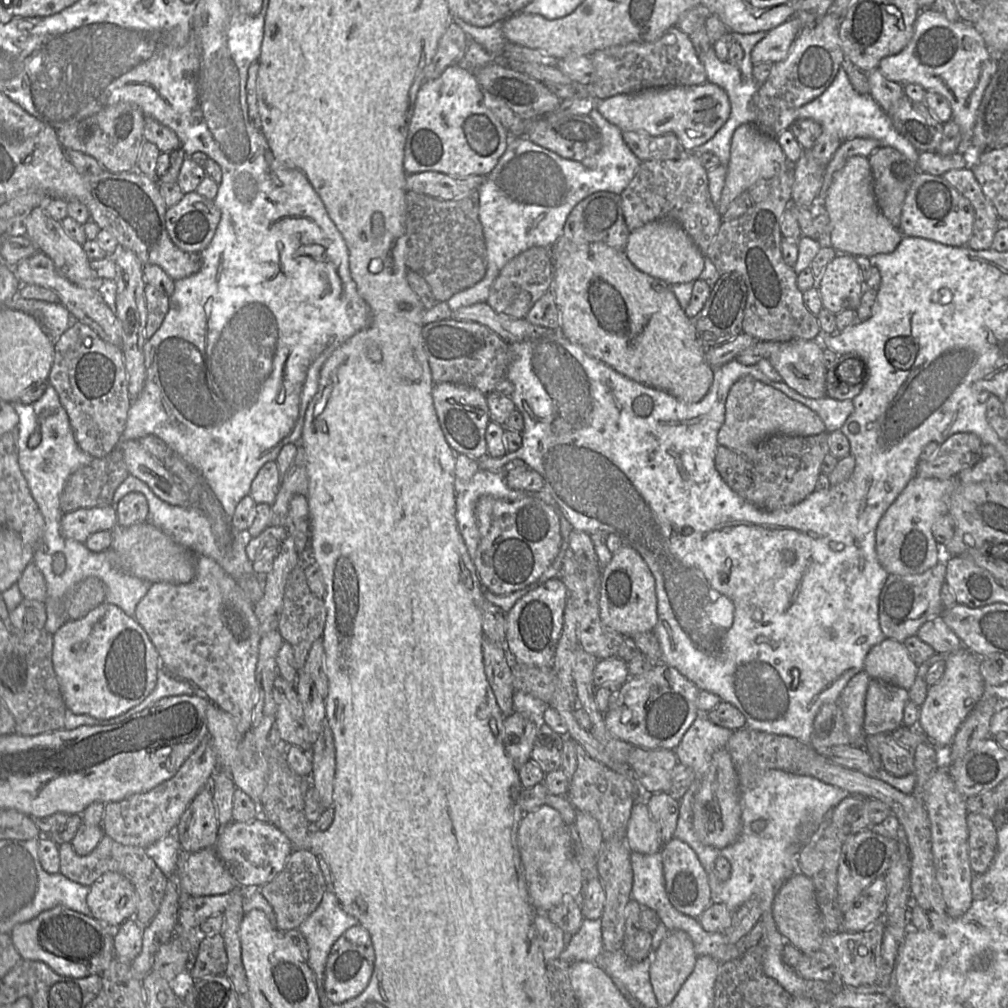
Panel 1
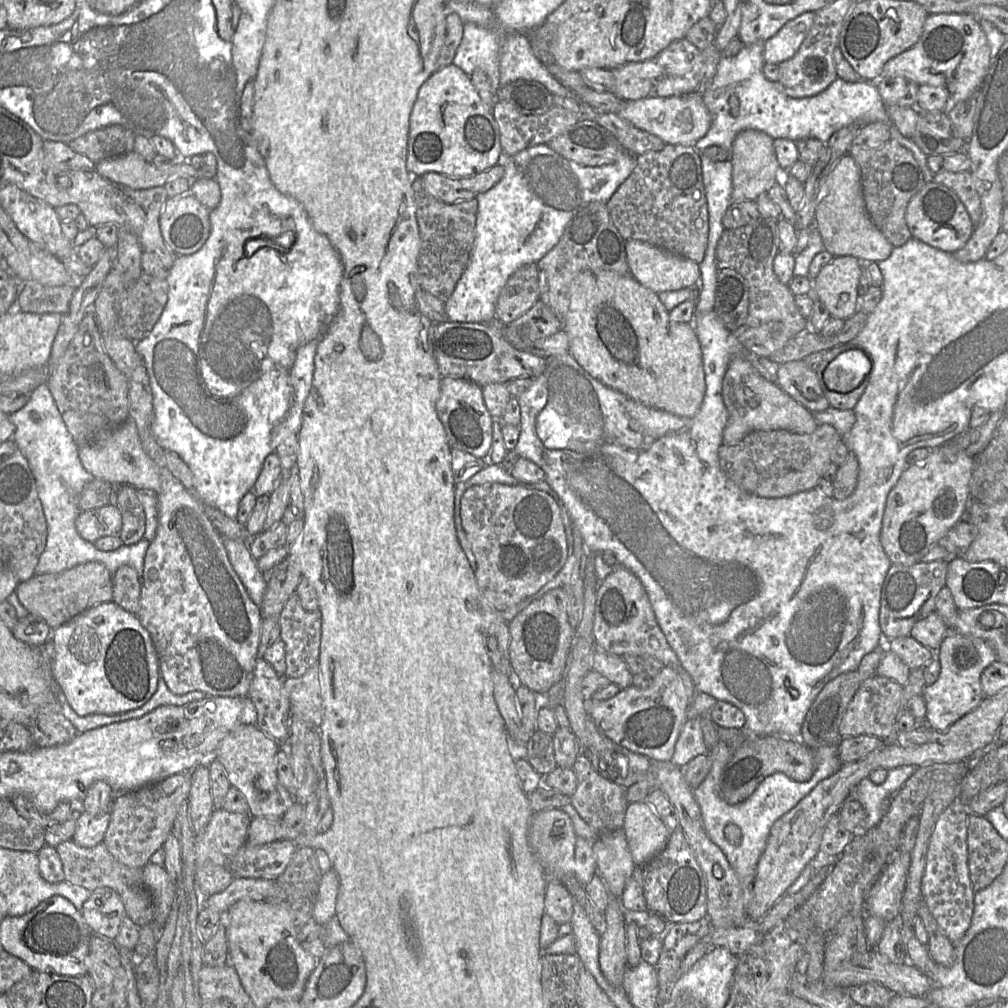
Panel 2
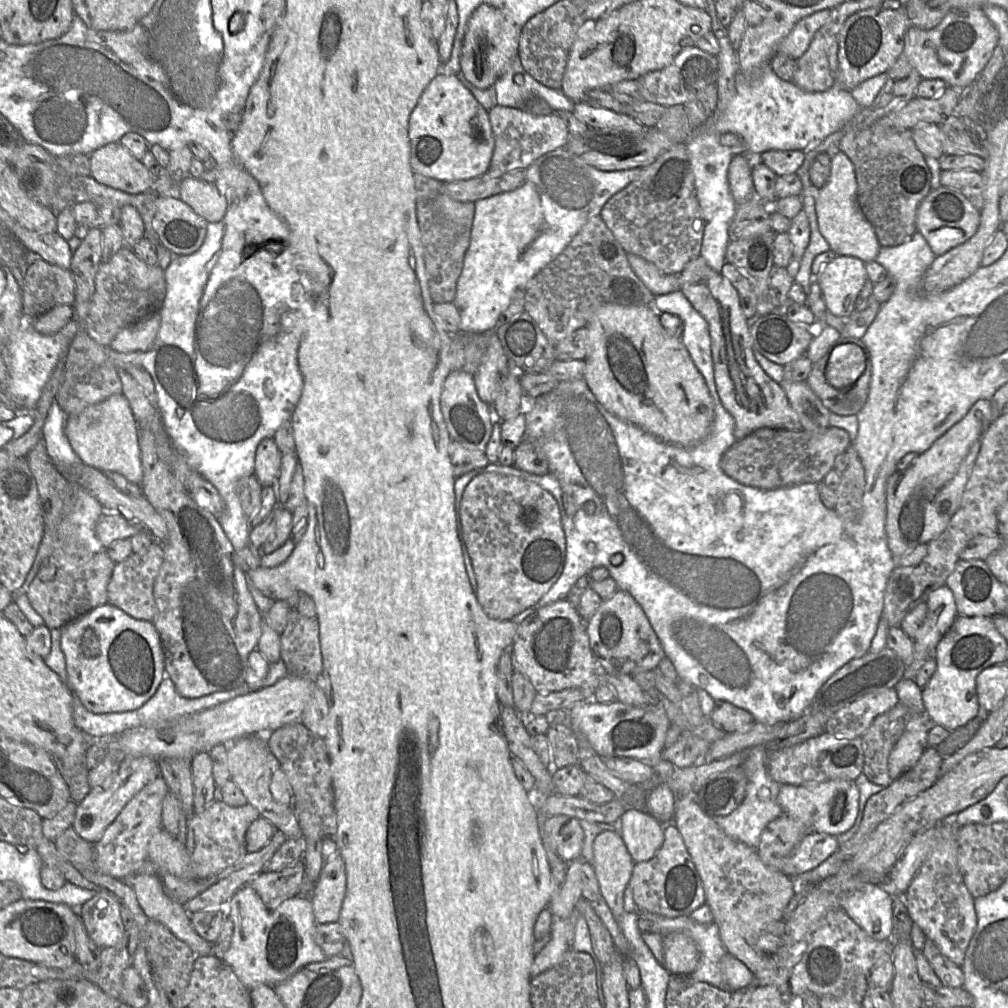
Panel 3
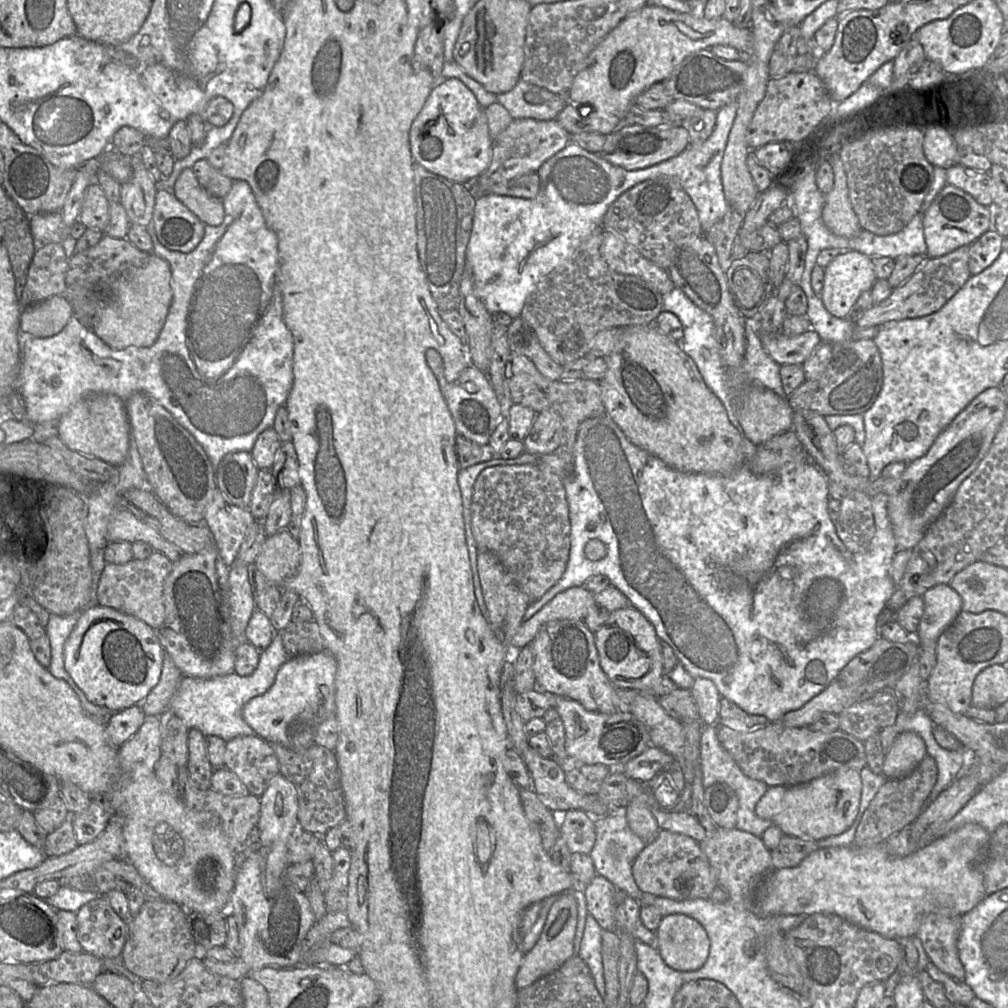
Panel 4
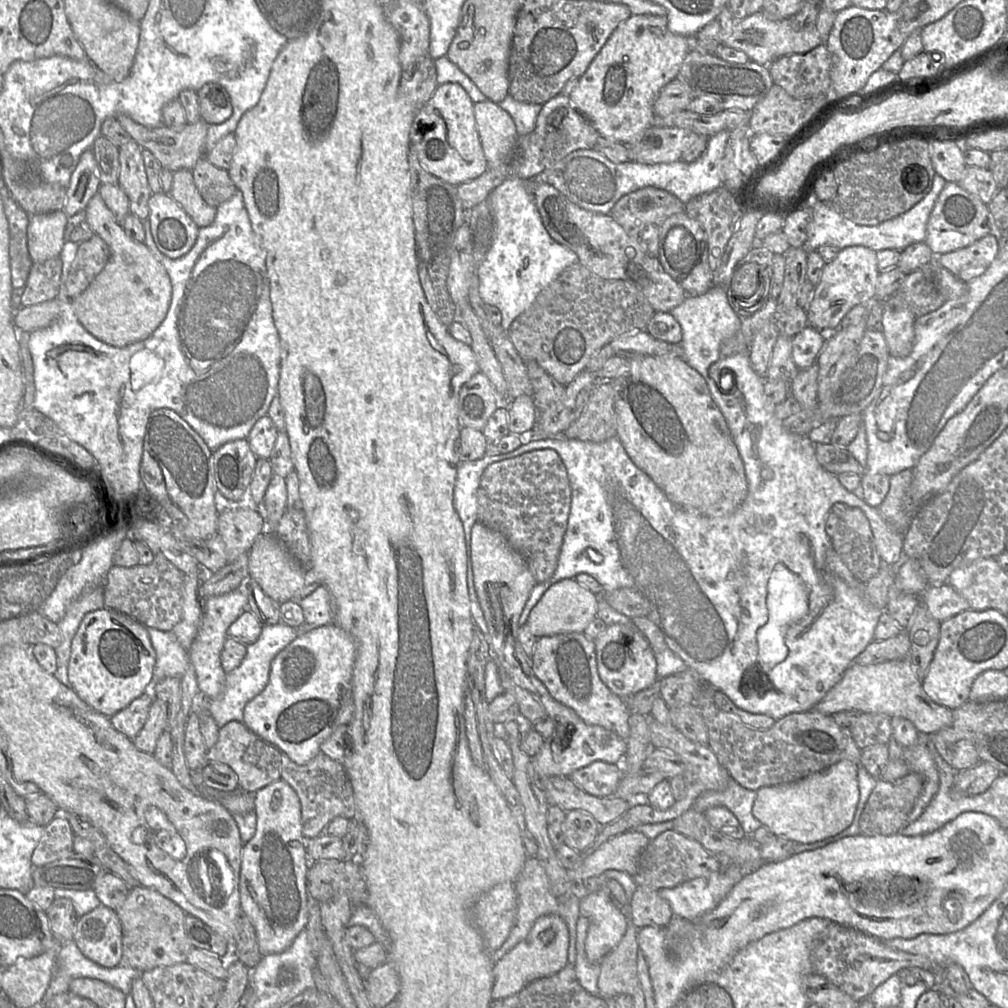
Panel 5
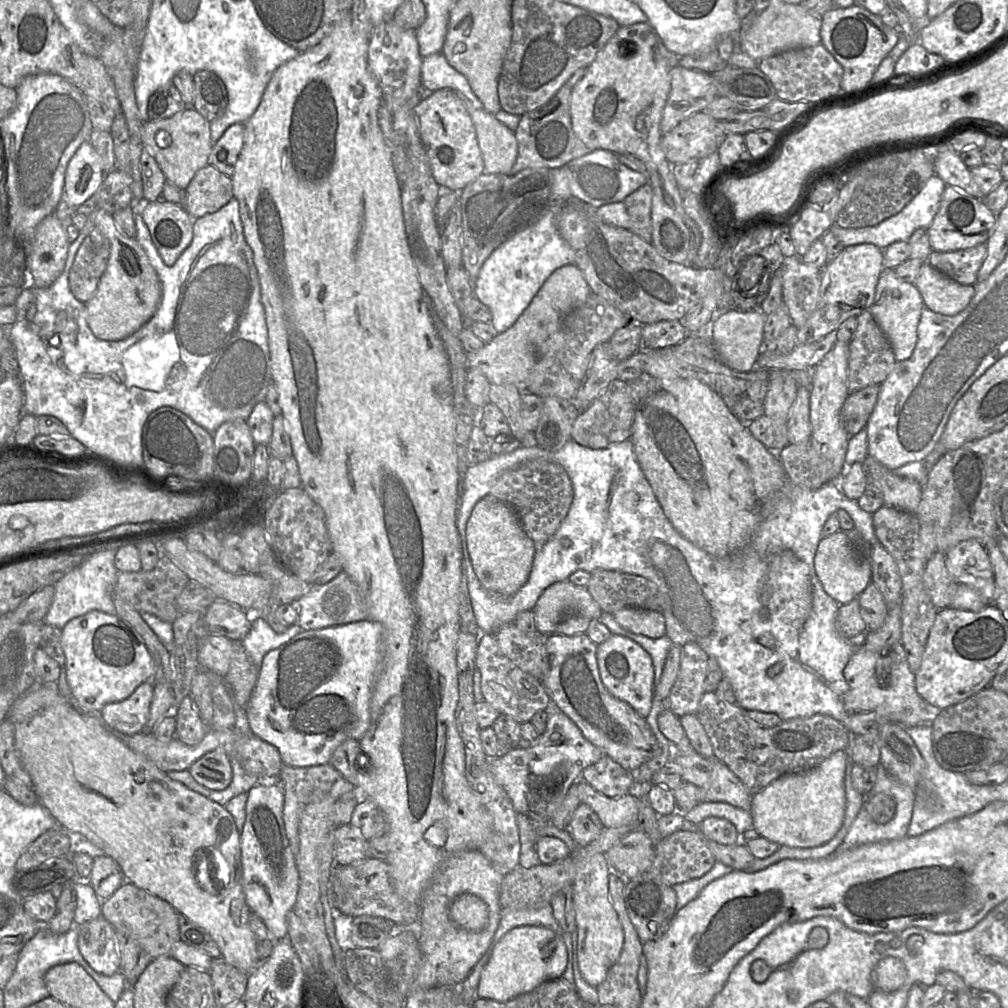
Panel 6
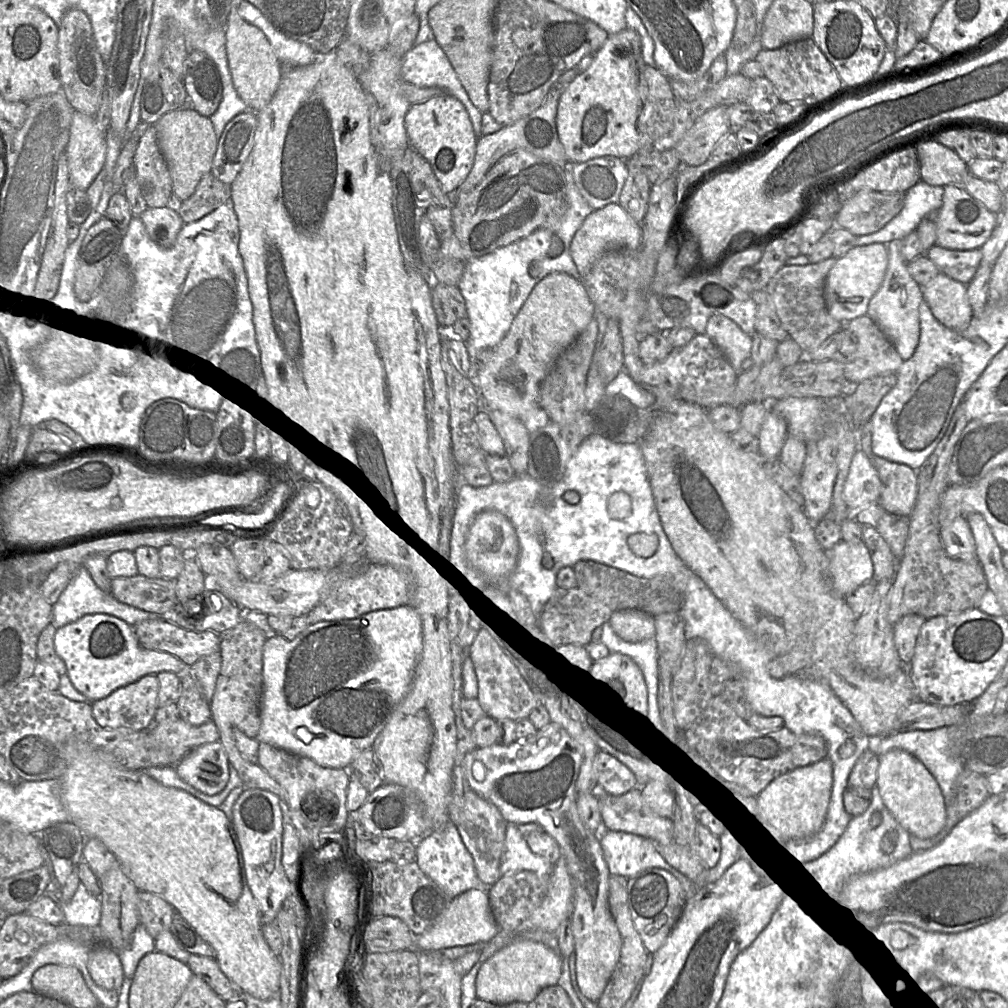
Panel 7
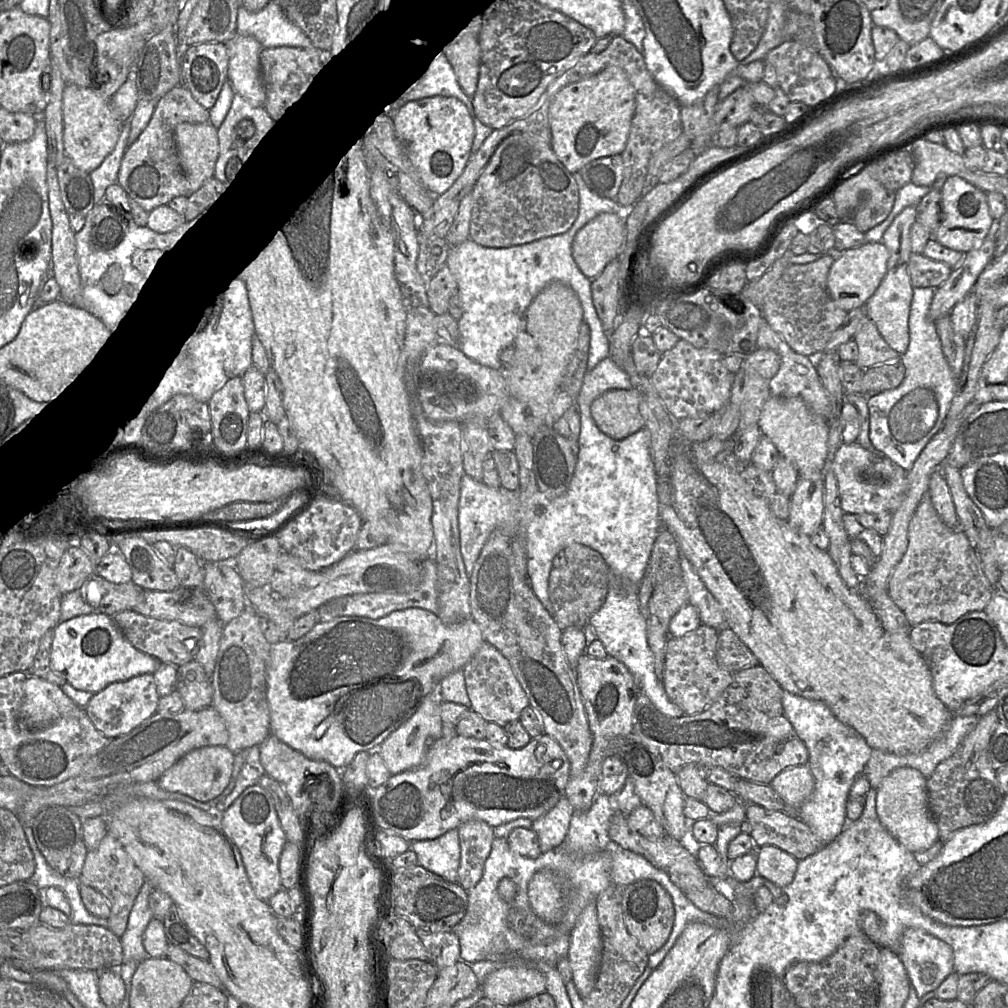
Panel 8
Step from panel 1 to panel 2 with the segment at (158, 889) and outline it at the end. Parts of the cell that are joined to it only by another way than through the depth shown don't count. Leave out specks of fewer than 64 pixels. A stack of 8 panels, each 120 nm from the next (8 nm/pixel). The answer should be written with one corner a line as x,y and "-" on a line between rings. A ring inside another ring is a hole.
70,839
60,843
55,849
61,860
64,878
67,882
82,886
91,892
98,888
110,888
120,896
127,916
136,925
143,927
153,922
153,901
143,882
142,869
130,867
117,861
103,842
91,848
84,848

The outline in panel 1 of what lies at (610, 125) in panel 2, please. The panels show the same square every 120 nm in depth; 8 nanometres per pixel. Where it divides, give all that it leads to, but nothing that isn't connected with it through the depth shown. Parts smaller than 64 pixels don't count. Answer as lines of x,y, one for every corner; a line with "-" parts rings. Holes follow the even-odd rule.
623,131
622,136
627,146
637,156
637,158
639,158
641,162
647,161
647,160
675,160
675,159
679,159
681,156
686,156
686,152
693,152
693,151
686,151
678,141
677,137
673,134
665,134
662,136
652,136
645,132

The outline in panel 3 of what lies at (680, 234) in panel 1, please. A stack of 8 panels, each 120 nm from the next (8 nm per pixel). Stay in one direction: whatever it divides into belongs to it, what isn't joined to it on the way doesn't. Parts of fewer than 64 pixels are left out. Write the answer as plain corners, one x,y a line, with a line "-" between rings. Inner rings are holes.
627,253
630,266
645,286
655,295
664,295
680,289
678,274
664,274
644,258

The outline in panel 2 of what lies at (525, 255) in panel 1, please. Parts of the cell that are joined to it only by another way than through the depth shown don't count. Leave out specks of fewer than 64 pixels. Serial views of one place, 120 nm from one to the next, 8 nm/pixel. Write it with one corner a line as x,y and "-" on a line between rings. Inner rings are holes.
537,263
521,266
510,275
496,302
496,320
508,324
527,312
539,300

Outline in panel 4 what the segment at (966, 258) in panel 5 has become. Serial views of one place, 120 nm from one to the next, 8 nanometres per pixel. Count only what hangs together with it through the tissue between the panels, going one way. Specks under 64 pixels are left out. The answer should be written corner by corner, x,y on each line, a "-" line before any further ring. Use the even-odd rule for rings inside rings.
993,227
983,233
969,247
969,271
977,275
989,267
1000,255
1004,237

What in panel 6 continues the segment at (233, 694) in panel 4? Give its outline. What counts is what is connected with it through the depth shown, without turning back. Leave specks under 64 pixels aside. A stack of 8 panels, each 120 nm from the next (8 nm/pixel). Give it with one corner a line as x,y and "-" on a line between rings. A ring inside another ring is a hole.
252,615
250,618
251,628
241,644
248,659
257,668
259,675
263,658
269,651
280,647
306,630
303,630
298,624
293,624
284,633
276,633
264,618
256,615

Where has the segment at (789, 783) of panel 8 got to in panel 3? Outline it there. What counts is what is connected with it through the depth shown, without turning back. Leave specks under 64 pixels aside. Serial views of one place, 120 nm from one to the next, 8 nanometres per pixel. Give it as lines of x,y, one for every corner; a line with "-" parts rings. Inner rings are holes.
832,780
818,784
782,785
777,803
783,814
802,822
811,832
839,836
854,825
859,812
860,793
854,781

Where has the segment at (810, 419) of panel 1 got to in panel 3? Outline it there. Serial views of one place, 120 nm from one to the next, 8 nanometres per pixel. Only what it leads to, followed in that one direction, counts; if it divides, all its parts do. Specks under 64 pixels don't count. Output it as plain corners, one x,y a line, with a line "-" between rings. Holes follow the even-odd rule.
702,256
685,265
679,273
679,284
682,293
709,325
717,390
725,409
735,419
734,435
737,441
761,428
803,430
799,416
792,408
784,388
762,369
755,357
751,325
743,314
738,293
732,284
720,272
713,270

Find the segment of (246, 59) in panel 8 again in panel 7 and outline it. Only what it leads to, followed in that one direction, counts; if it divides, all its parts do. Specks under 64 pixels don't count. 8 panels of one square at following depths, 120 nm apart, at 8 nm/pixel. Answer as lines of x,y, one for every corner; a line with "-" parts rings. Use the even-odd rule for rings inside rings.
231,10
226,23
226,52
233,85
240,98
253,111
260,111
271,101
279,86
281,62
266,35
243,20
237,10

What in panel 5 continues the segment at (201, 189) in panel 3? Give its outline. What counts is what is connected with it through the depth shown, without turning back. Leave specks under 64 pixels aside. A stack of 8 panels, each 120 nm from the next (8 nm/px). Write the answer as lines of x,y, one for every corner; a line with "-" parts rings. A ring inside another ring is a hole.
180,169
173,173
172,187
168,194
183,208
199,228
213,223
217,207
212,207
204,201
195,186
190,170

